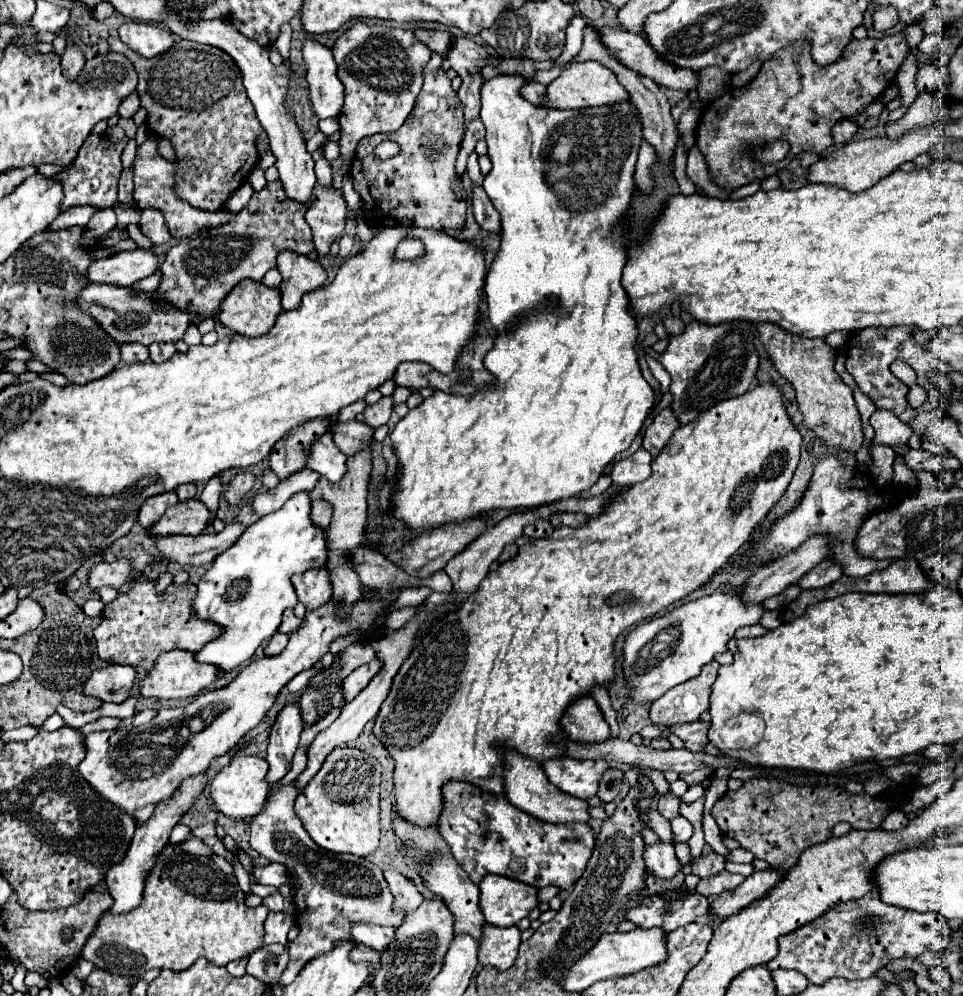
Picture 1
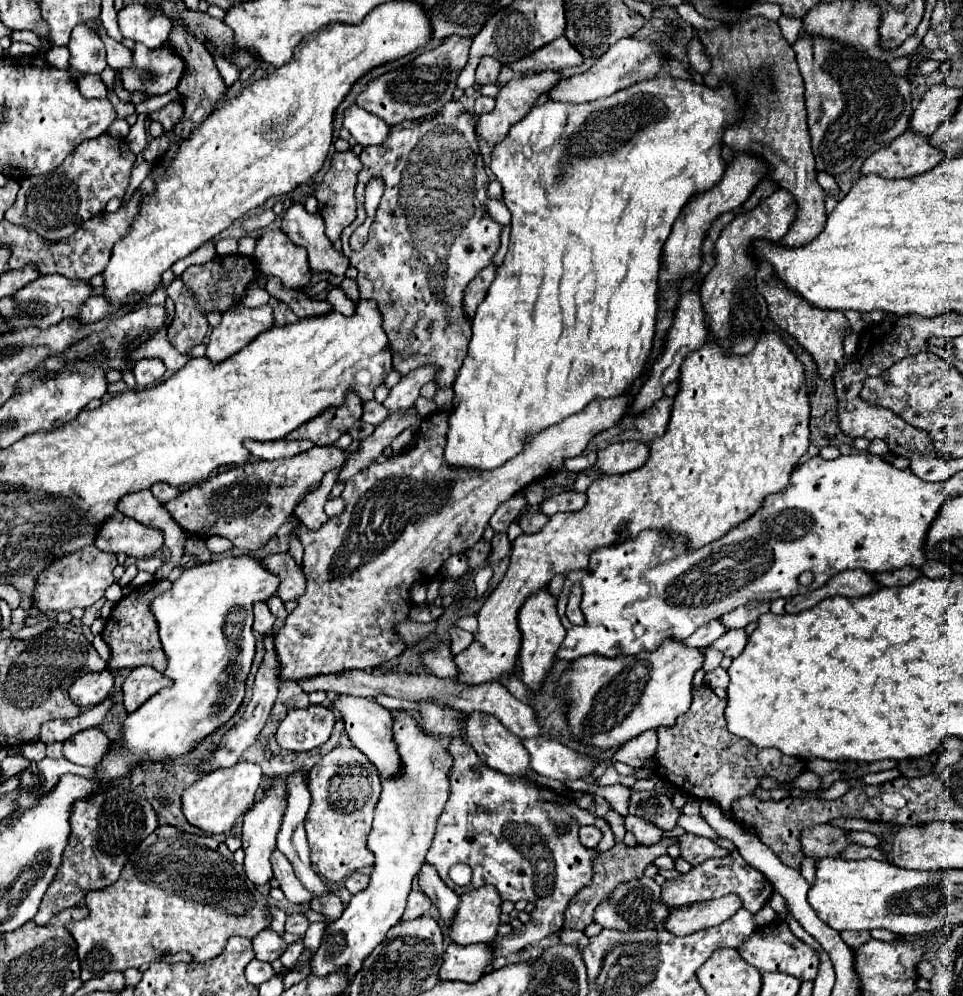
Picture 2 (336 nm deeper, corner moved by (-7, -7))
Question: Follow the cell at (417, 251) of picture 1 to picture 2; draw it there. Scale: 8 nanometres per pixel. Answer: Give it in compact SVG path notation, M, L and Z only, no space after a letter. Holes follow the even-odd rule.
M452 99L436 115L416 119L416 123L400 123L400 127L390 127L386 141L364 147L360 161L362 171L358 173L356 185L358 217L360 211L364 211L364 185L370 177L380 175L386 189L366 245L360 251L352 251L348 245L350 229L346 227L340 237L342 253L358 269L356 281L360 287L360 297L378 301L394 351L394 369L404 377L418 367L432 365L438 369L434 377L436 387L448 389L468 357L468 345L472 339L472 323L464 311L464 289L484 267L492 263L492 257L500 247L502 231L502 225L492 221L484 207L488 199L488 175L476 137L476 119L460 101Z

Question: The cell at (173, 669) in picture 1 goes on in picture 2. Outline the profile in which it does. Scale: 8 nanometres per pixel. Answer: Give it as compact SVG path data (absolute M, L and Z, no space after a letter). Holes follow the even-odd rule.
M136 667L132 673L124 679L122 691L124 691L124 707L128 713L136 711L140 705L144 705L152 695L156 695L164 687L172 687L172 679L168 679L164 673L152 669L152 667Z

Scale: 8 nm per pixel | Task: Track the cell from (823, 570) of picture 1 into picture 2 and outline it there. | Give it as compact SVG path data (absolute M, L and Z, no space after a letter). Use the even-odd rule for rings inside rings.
M784 599L772 601L772 603L746 603L744 607L738 607L736 611L730 611L722 617L722 623L728 623L730 629L746 627L748 623L756 621L764 613L784 613Z

